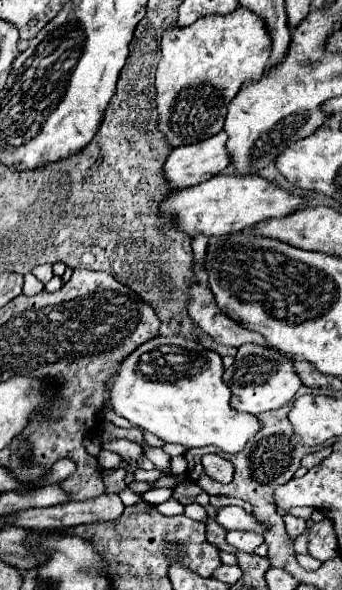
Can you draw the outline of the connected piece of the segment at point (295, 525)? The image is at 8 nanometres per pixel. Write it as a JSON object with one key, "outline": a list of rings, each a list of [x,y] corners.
{"outline":[[[286,515],[284,521],[286,521],[286,531],[288,531],[288,537],[290,539],[296,539],[296,537],[300,537],[306,531],[306,521],[302,521],[298,517]]]}

